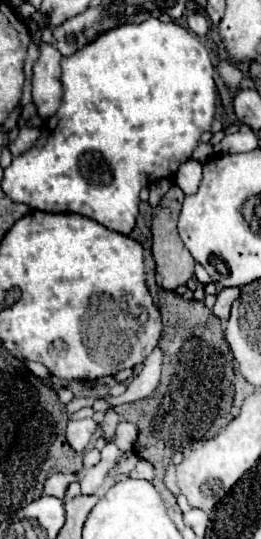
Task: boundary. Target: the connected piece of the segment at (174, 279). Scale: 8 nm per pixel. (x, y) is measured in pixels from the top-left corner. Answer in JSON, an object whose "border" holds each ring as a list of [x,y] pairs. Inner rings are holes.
{"border":[[[172,186],[166,192],[166,196],[160,200],[158,208],[154,208],[154,218],[152,218],[152,256],[156,262],[156,284],[164,290],[176,290],[178,286],[186,284],[188,278],[194,276],[194,258],[184,248],[176,230],[176,220],[182,208],[182,200],[184,192],[178,186]]]}

